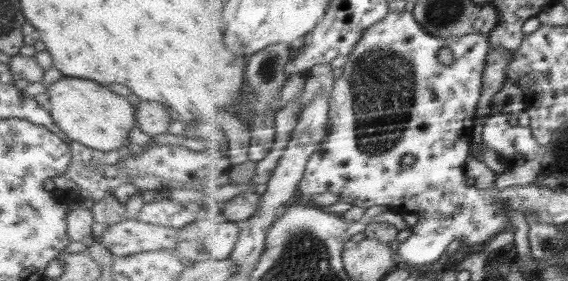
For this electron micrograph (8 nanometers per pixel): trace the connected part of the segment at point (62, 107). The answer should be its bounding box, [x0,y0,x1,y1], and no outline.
[47,76,136,151]

